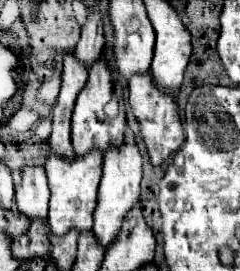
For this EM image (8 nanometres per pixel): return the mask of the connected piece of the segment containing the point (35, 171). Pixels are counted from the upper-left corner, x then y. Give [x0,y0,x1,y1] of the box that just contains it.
[16,166,48,222]

